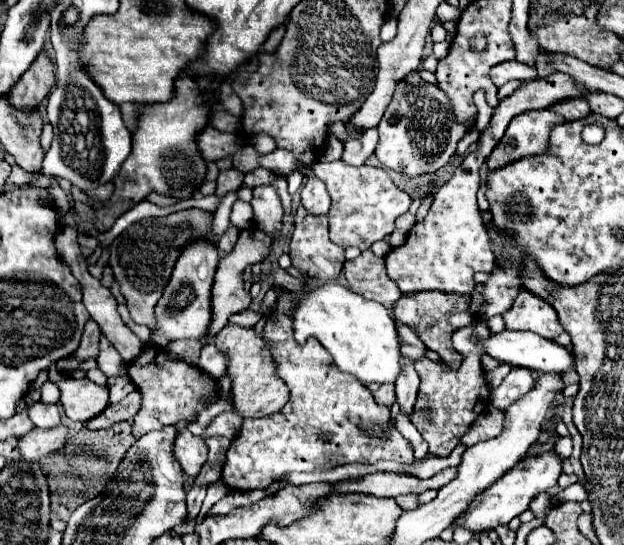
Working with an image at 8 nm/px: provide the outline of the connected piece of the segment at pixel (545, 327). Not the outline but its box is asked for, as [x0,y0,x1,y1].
[502,289,564,339]

